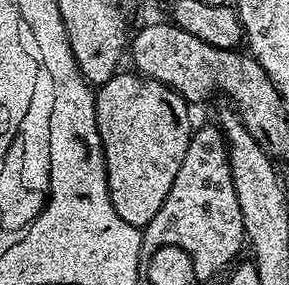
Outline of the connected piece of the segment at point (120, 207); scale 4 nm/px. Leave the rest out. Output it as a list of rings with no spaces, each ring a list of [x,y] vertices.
[[[120,70],[113,78],[109,78],[109,82],[98,85],[95,113],[107,167],[109,198],[117,215],[125,218],[125,222],[134,228],[142,230],[149,222],[153,222],[153,214],[161,210],[161,202],[165,202],[165,194],[169,194],[169,186],[173,186],[173,178],[177,178],[177,170],[181,170],[181,161],[185,159],[185,150],[189,150],[193,131],[191,112],[187,108],[190,108],[188,101],[183,100],[181,94],[131,70]]]

